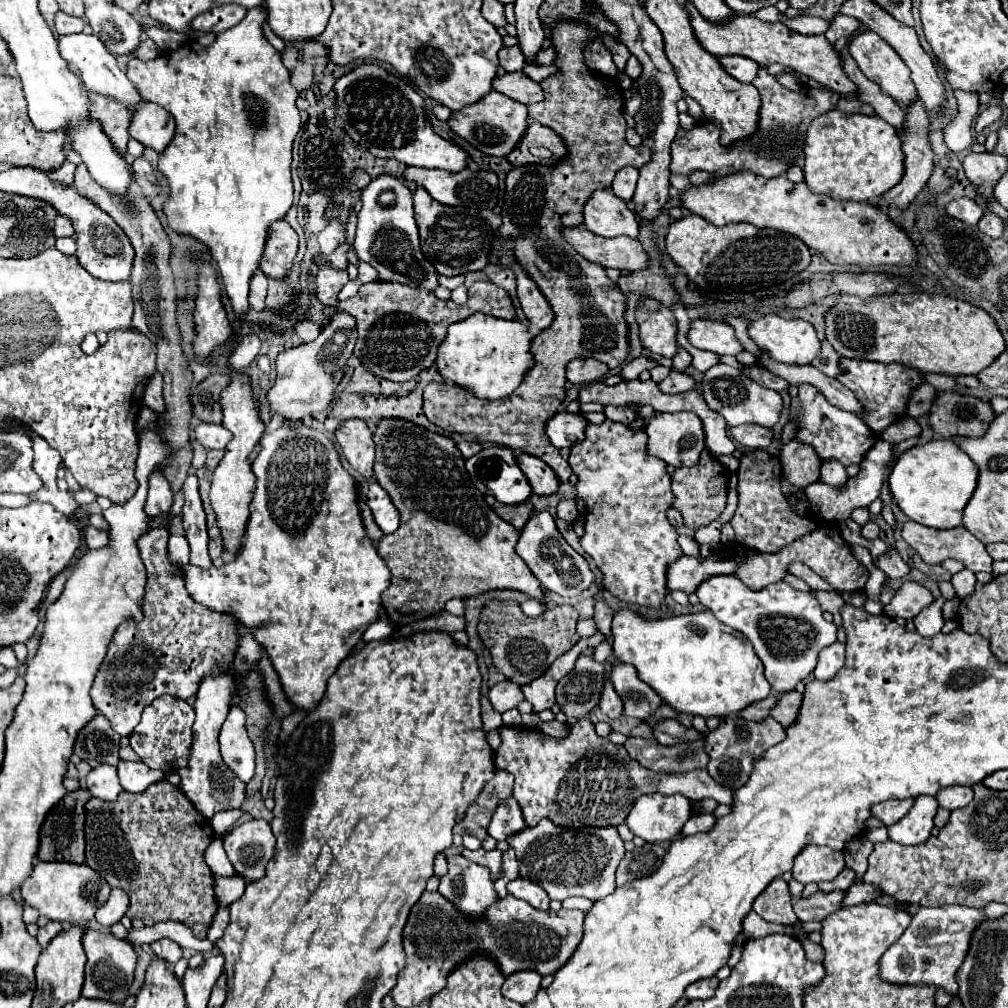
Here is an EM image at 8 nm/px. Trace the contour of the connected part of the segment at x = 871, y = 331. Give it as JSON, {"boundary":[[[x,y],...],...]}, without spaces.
{"boundary":[[[841,293],[837,303],[825,313],[825,337],[835,351],[849,359],[867,359],[879,363],[903,363],[921,373],[945,373],[945,375],[979,375],[991,361],[995,361],[1005,341],[991,319],[991,315],[971,303],[929,293],[891,293],[891,297],[855,297]]]}

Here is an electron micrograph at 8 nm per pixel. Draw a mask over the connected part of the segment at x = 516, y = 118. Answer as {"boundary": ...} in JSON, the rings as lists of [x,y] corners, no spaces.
{"boundary":[[[491,91],[487,97],[483,97],[483,101],[477,101],[475,105],[463,107],[461,111],[453,113],[449,125],[459,137],[463,137],[481,153],[493,157],[507,157],[507,153],[511,153],[511,149],[515,149],[515,145],[519,145],[519,141],[523,139],[523,133],[527,131],[527,119],[529,111],[523,103]]]}

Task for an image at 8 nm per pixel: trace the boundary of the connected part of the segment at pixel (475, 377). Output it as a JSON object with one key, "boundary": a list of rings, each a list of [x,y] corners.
{"boundary":[[[475,313],[449,327],[445,341],[439,345],[437,369],[445,381],[467,387],[477,399],[503,399],[519,387],[527,369],[533,365],[529,345],[531,335],[523,323]]]}

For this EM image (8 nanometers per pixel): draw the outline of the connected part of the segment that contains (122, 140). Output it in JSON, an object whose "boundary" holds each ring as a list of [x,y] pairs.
{"boundary":[[[97,93],[89,95],[93,107],[91,107],[91,115],[101,123],[103,131],[107,133],[107,137],[111,139],[113,147],[125,157],[127,151],[127,141],[129,141],[129,121],[131,121],[131,113],[125,105],[119,105],[115,101],[111,101],[109,97],[99,97]]]}

